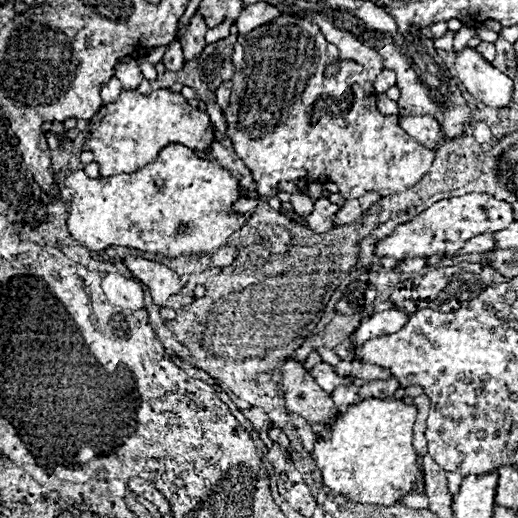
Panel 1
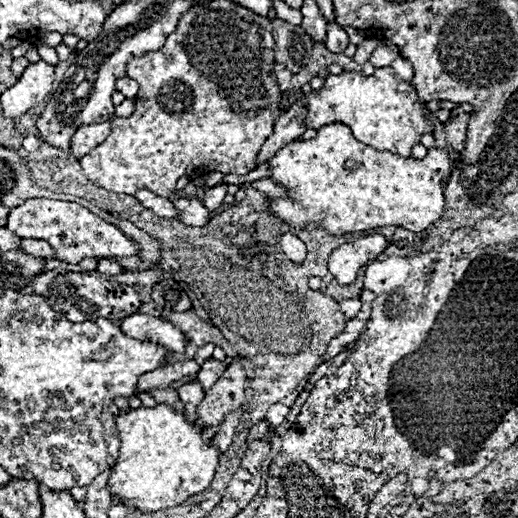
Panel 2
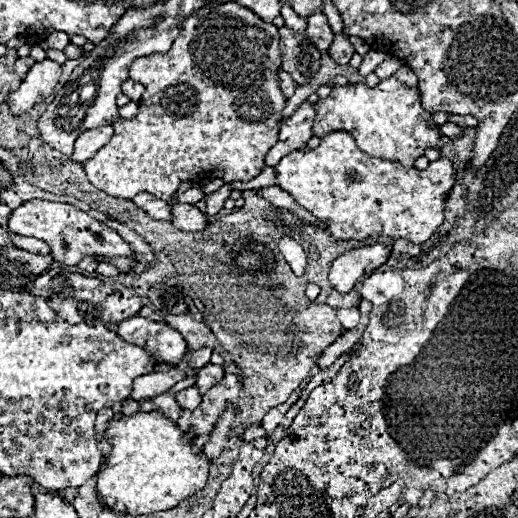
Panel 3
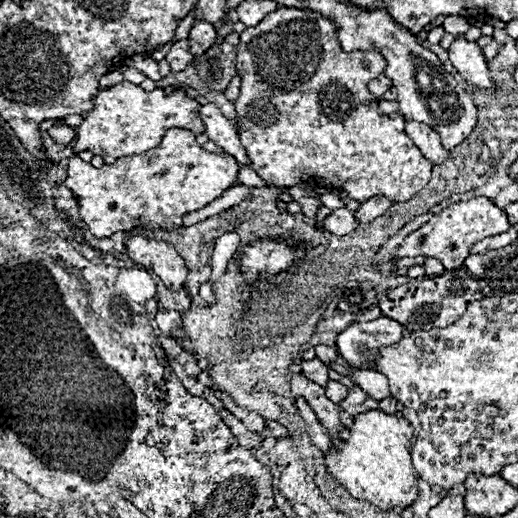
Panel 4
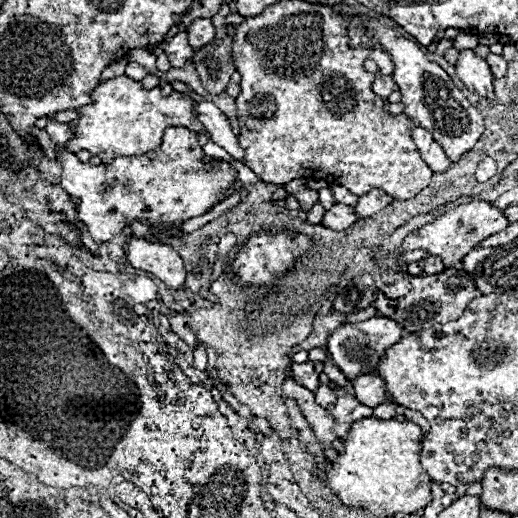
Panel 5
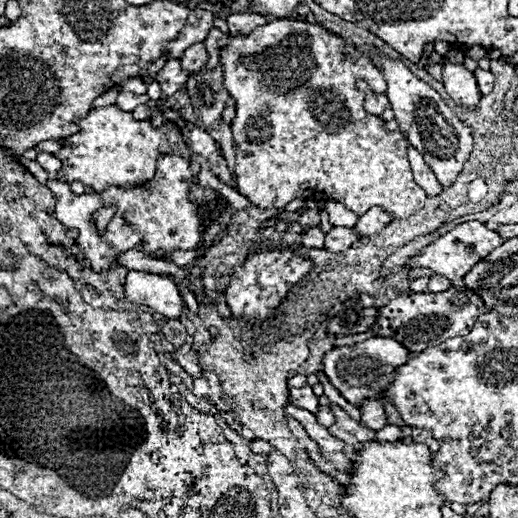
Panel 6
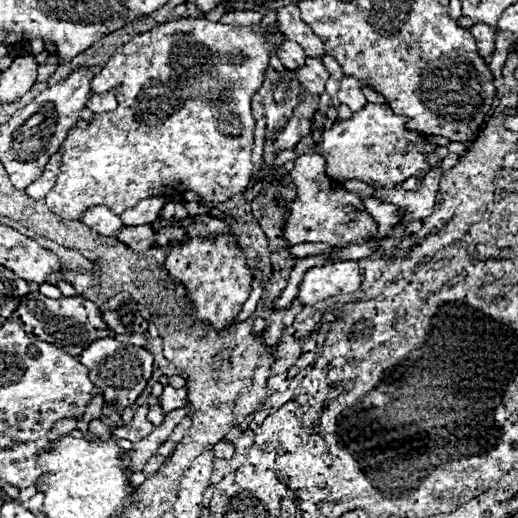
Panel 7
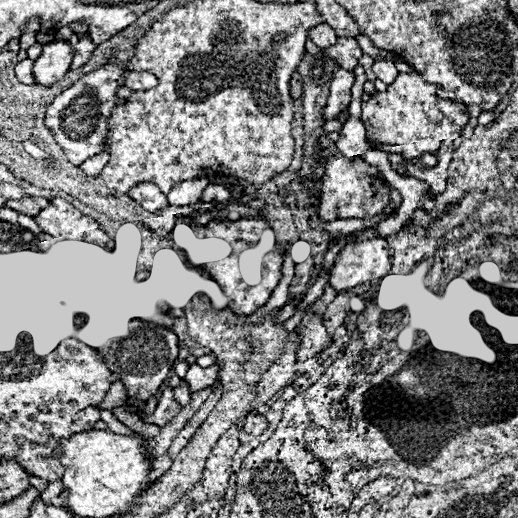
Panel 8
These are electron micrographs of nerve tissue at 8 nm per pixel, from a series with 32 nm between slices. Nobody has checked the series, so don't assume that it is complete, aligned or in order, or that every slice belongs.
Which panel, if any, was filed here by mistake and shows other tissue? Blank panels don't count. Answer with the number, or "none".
none

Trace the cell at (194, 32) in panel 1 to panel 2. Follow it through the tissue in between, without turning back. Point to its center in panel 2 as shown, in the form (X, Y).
(313, 23)

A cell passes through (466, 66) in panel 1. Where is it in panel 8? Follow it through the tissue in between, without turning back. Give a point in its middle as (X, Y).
(50, 68)

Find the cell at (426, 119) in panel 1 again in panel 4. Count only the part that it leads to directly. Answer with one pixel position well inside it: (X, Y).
(428, 140)

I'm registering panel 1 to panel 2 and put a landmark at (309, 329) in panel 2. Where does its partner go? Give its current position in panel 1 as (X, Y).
(210, 336)

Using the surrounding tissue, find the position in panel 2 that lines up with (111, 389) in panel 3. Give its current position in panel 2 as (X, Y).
(115, 386)

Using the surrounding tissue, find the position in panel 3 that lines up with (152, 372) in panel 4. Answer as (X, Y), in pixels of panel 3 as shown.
(363, 364)

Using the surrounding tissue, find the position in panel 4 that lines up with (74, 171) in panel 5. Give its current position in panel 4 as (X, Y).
(77, 171)

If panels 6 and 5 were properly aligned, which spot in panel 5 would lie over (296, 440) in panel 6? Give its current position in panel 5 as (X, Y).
(292, 418)

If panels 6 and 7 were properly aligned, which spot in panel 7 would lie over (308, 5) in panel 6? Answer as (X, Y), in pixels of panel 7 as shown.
(173, 4)

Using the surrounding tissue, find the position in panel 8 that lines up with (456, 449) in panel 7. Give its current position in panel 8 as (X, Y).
(477, 418)

